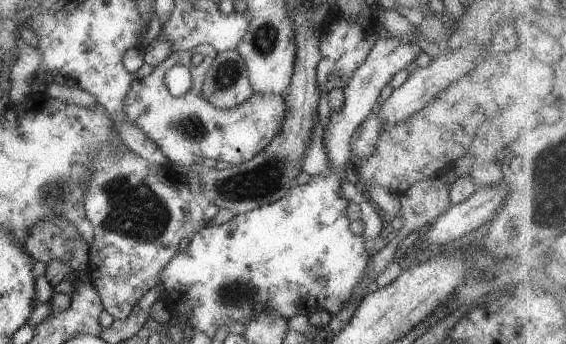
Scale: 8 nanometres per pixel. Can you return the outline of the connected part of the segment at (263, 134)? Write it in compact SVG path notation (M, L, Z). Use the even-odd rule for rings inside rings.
M201 44L193 49L175 50L153 72L142 79L134 79L123 102L123 113L132 124L163 152L173 164L191 167L198 159L215 159L238 166L255 157L279 133L286 116L284 96L253 94L247 101L230 110L222 110L208 102L202 94L207 68L216 56L216 49ZM173 66L189 68L191 87L185 95L171 95L164 75Z

